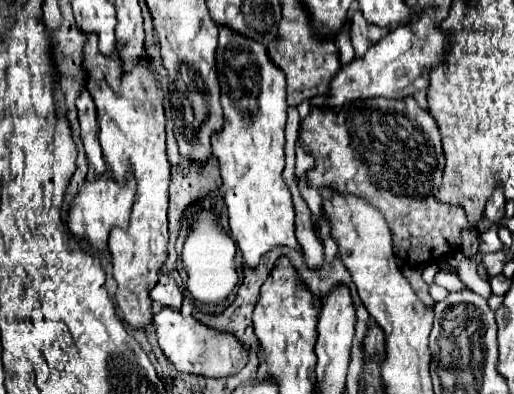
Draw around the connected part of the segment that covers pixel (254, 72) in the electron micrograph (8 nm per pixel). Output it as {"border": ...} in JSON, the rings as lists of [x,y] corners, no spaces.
{"border":[[[219,28],[219,46],[217,46],[217,72],[221,82],[221,106],[225,114],[225,126],[217,132],[213,142],[213,156],[221,164],[221,192],[229,210],[229,228],[237,248],[243,254],[243,262],[249,268],[255,268],[263,254],[271,252],[279,246],[289,246],[301,250],[299,242],[293,234],[293,200],[291,192],[283,180],[285,168],[285,120],[287,120],[287,104],[285,104],[285,74],[269,60],[265,46],[255,40],[237,34],[229,28]]]}

